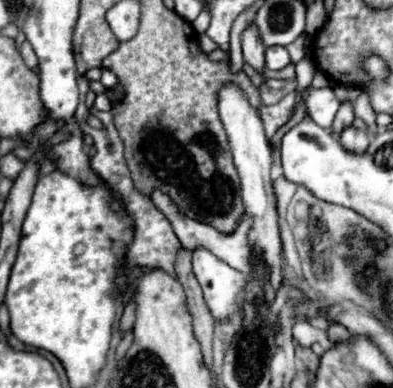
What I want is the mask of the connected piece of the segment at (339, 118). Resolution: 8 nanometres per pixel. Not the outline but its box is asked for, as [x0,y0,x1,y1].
[332,102,354,132]

